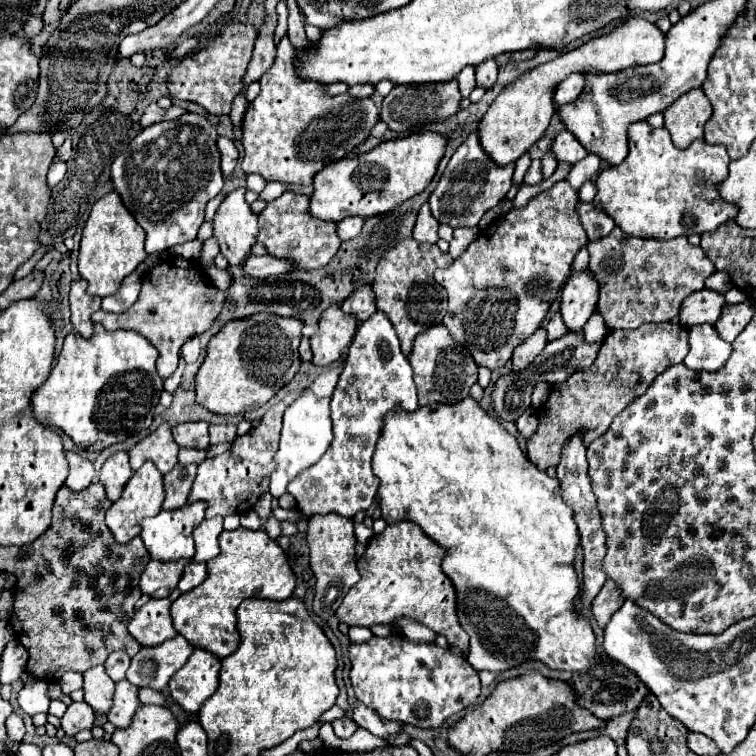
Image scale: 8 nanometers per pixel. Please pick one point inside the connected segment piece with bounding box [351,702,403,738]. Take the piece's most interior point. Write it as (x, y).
(366, 718)

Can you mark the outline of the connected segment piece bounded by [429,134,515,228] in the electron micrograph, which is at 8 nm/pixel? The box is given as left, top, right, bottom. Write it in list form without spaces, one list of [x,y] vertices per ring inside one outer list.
[[[471,134],[451,156],[449,166],[445,168],[435,192],[429,198],[429,206],[433,216],[441,224],[449,224],[453,228],[457,226],[477,226],[479,220],[487,210],[491,210],[499,200],[505,198],[505,194],[511,188],[511,176],[513,176],[515,164],[499,168],[489,160],[489,156],[479,148],[477,134]]]

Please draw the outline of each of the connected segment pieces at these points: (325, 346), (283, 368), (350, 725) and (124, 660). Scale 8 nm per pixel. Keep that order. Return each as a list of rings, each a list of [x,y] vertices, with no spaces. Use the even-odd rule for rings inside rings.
[[[339,306],[327,308],[319,320],[319,330],[311,336],[313,364],[327,366],[341,358],[343,350],[351,344],[357,330],[357,320],[351,314],[345,314]]]
[[[255,314],[255,316],[243,318],[243,320],[227,322],[209,340],[207,356],[197,372],[195,388],[197,388],[199,404],[215,414],[239,414],[239,412],[267,404],[279,392],[279,388],[289,384],[293,380],[293,376],[299,372],[301,360],[299,360],[297,346],[301,342],[301,330],[303,330],[301,320],[283,318],[283,316],[275,316],[275,314]]]
[[[343,716],[343,718],[337,718],[331,723],[333,730],[339,738],[349,738],[353,736],[353,732],[357,730],[357,724],[349,718],[349,716]]]
[[[117,650],[117,652],[111,652],[107,662],[105,662],[105,668],[107,668],[107,674],[113,682],[119,682],[125,678],[125,672],[127,672],[127,664],[129,664],[129,656],[127,652],[123,650]]]

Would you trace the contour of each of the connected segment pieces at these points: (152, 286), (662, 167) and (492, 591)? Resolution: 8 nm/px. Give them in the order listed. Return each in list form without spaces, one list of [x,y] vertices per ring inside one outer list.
[[[173,258],[149,270],[147,278],[143,280],[139,300],[127,312],[111,314],[105,310],[97,310],[91,316],[91,320],[105,326],[105,330],[135,330],[141,336],[145,336],[159,352],[157,372],[165,380],[177,370],[181,346],[189,338],[199,336],[211,328],[225,300],[227,300],[227,292],[217,290],[207,280],[205,270],[197,262],[185,258]]]
[[[645,120],[629,126],[629,156],[619,166],[609,166],[597,176],[593,204],[615,220],[615,224],[635,238],[671,240],[681,234],[703,234],[735,218],[737,208],[727,204],[717,190],[717,182],[727,176],[729,156],[723,146],[693,140],[685,150],[671,142],[667,128],[651,128]]]
[[[473,398],[461,400],[455,406],[439,406],[437,410],[431,408],[419,408],[419,412],[395,412],[395,416],[387,416],[383,426],[383,438],[379,438],[375,456],[373,456],[373,472],[381,480],[379,486],[379,508],[387,524],[411,520],[417,524],[433,542],[445,548],[445,556],[441,562],[441,570],[447,574],[447,578],[453,582],[457,592],[457,618],[463,630],[469,634],[469,652],[467,662],[475,670],[489,670],[489,672],[503,672],[509,668],[519,666],[519,654],[525,654],[529,660],[541,660],[551,670],[561,672],[575,672],[575,674],[589,674],[595,680],[607,680],[617,670],[611,668],[613,660],[609,656],[599,656],[597,644],[595,644],[595,632],[591,622],[575,608],[575,596],[579,594],[579,580],[573,566],[575,552],[579,546],[579,530],[573,520],[573,510],[563,502],[559,490],[559,480],[547,476],[543,470],[539,470],[535,464],[523,456],[523,450],[519,448],[519,442],[515,436],[511,436],[501,422],[483,410]]]

